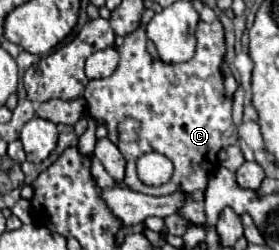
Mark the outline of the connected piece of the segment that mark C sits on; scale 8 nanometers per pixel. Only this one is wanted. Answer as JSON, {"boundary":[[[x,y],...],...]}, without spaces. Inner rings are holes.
{"boundary":[[[199,21],[197,31],[197,51],[191,61],[169,65],[163,61],[153,61],[145,49],[147,35],[137,29],[129,33],[119,47],[119,65],[111,77],[89,81],[85,87],[85,101],[89,113],[97,119],[97,123],[107,123],[109,139],[115,143],[115,121],[123,121],[125,117],[133,117],[141,121],[139,139],[137,141],[119,141],[117,147],[127,161],[125,183],[131,191],[147,193],[147,195],[169,195],[177,189],[183,189],[189,199],[179,211],[193,225],[205,223],[203,197],[207,189],[209,171],[217,167],[217,153],[223,147],[237,143],[237,127],[231,119],[231,99],[223,95],[223,75],[221,61],[225,57],[225,41],[223,41],[223,25],[221,21],[203,23]],[[157,151],[173,161],[175,173],[161,187],[147,187],[139,181],[135,163],[147,153]]]}

